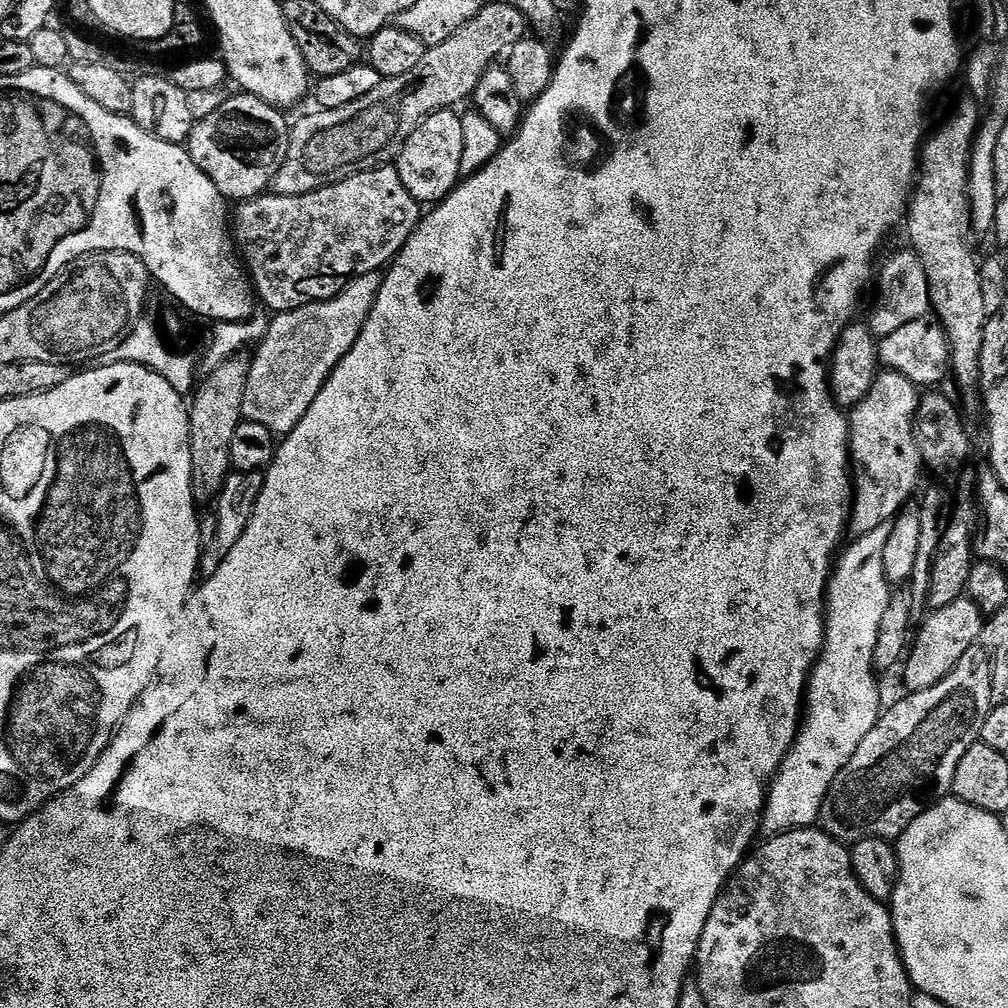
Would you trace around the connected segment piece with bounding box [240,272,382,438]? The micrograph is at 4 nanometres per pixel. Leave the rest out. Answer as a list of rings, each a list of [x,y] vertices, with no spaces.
[[[380,272],[354,278],[341,292],[329,300],[314,300],[311,304],[281,312],[271,317],[263,340],[251,357],[250,374],[246,378],[246,394],[242,394],[243,419],[266,426],[283,438],[302,422],[306,410],[318,398],[330,374],[350,354],[362,326],[378,298],[382,276]]]

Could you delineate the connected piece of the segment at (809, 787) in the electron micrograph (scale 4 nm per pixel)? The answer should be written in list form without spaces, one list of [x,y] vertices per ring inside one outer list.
[[[891,523],[882,524],[865,536],[855,537],[851,541],[853,544],[839,553],[828,577],[823,647],[812,675],[808,678],[806,707],[802,712],[796,741],[784,755],[784,761],[769,787],[768,799],[764,801],[762,832],[765,837],[790,832],[793,828],[810,828],[819,821],[820,807],[834,778],[840,773],[842,766],[846,766],[846,762],[854,758],[854,750],[858,750],[862,738],[866,738],[866,734],[874,730],[882,715],[880,692],[876,689],[878,676],[873,669],[872,658],[874,645],[878,642],[878,626],[882,623],[882,613],[886,611],[890,599],[890,585],[884,577],[882,566],[882,550],[886,546],[886,538],[890,538],[891,529]]]

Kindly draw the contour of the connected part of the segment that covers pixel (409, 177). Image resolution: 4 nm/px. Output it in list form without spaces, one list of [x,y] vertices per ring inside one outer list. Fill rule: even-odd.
[[[456,110],[435,112],[416,127],[414,134],[404,143],[404,148],[394,161],[402,186],[421,206],[435,206],[447,198],[462,177],[462,122]]]

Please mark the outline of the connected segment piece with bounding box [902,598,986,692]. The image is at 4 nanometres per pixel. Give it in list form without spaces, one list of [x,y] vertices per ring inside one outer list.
[[[967,598],[950,602],[950,606],[929,611],[924,618],[924,625],[921,626],[917,636],[915,633],[902,664],[905,689],[908,692],[921,692],[942,682],[942,678],[946,678],[946,674],[950,674],[950,670],[958,666],[962,654],[966,654],[966,650],[974,646],[978,634],[986,623],[984,613],[980,612],[978,606],[974,606],[974,602]]]

